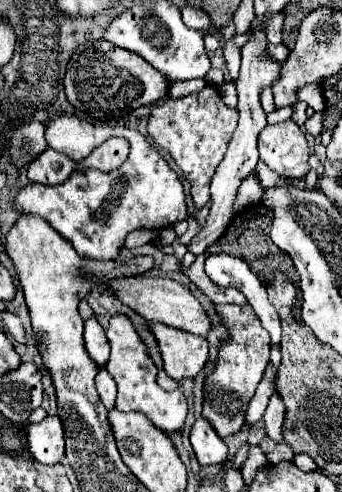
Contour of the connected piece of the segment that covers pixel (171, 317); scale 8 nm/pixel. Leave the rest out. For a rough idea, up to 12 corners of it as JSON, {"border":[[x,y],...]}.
{"border":[[119,277],[109,287],[153,323],[201,337],[213,321],[185,285]]}

